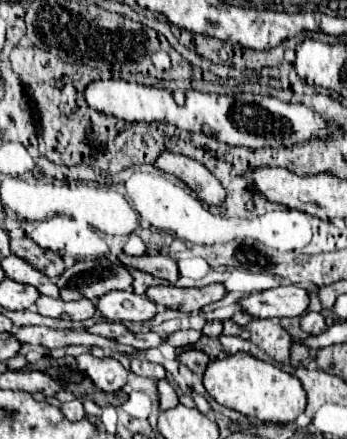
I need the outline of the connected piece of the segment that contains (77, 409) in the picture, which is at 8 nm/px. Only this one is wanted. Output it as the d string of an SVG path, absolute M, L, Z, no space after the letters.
M75 399L71 403L63 403L61 411L63 411L63 415L69 421L81 421L81 419L85 419L85 409L83 409L83 405L81 405L79 399Z

